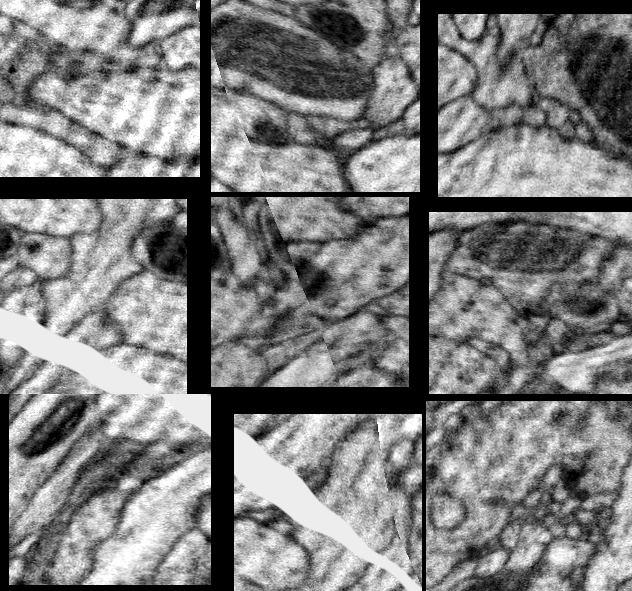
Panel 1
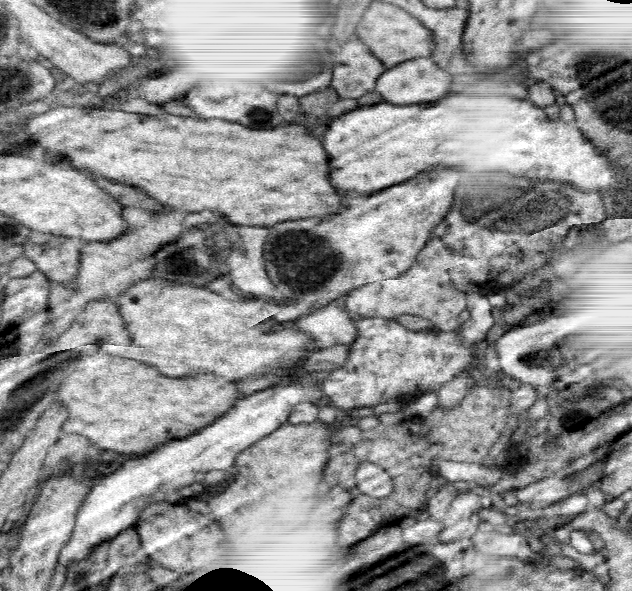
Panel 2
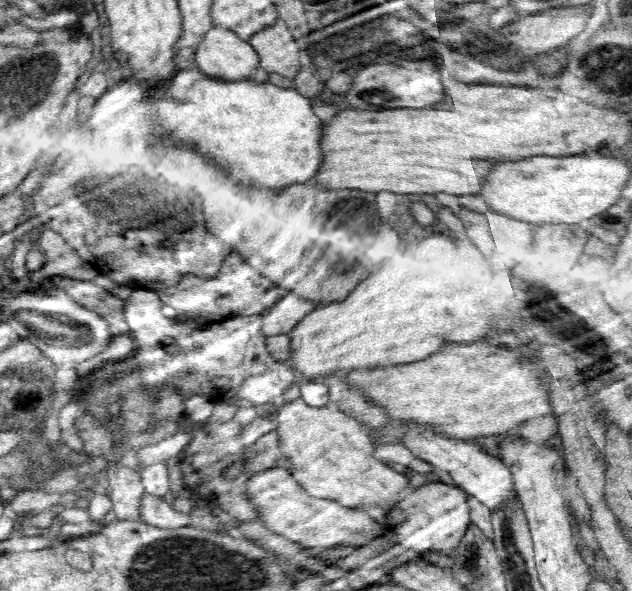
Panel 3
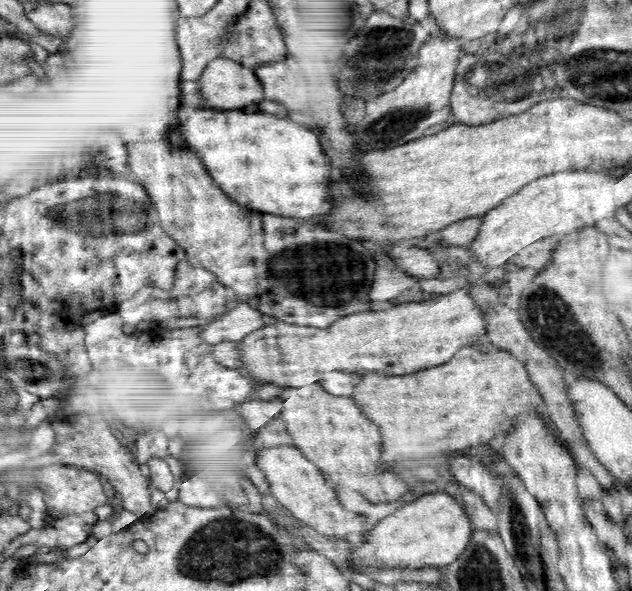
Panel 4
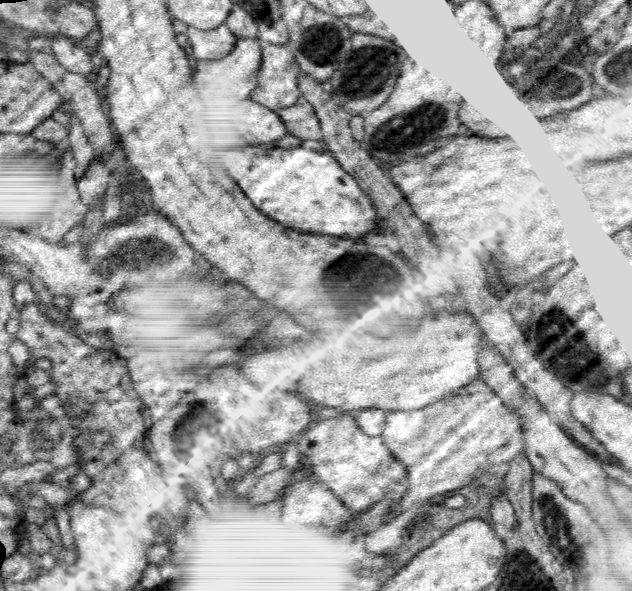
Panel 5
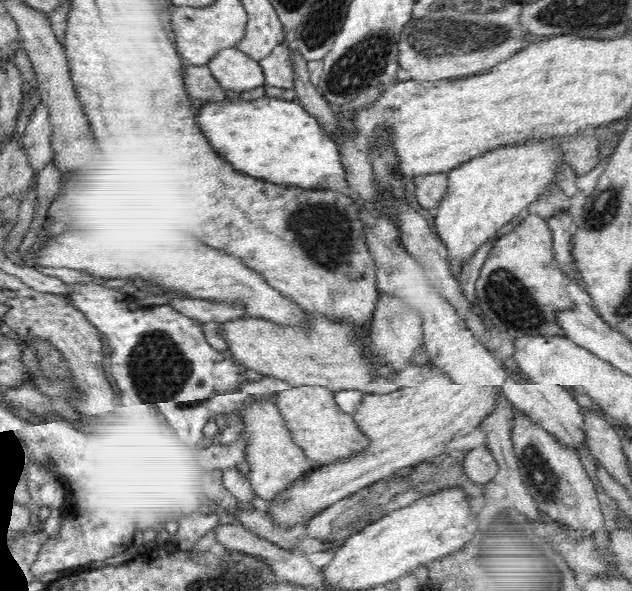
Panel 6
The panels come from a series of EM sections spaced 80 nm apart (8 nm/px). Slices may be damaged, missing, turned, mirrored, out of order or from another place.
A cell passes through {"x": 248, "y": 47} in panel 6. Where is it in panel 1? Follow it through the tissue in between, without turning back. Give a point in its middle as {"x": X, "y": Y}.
{"x": 442, "y": 76}

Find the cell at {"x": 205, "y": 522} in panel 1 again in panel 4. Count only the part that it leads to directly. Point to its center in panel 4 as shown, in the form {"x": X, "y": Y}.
{"x": 430, "y": 533}

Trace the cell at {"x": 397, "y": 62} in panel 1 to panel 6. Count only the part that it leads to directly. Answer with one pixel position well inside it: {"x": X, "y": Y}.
{"x": 281, "y": 68}

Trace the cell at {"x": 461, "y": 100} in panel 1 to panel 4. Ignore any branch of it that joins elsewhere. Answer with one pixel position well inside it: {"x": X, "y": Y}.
{"x": 223, "y": 84}

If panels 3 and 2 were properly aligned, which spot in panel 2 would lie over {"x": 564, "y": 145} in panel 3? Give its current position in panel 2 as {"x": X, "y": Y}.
{"x": 58, "y": 155}

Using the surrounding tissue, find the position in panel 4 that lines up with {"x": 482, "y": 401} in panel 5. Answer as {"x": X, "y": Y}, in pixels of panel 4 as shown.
{"x": 461, "y": 372}

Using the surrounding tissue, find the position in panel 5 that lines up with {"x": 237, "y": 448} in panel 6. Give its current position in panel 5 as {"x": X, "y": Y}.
{"x": 259, "y": 490}

